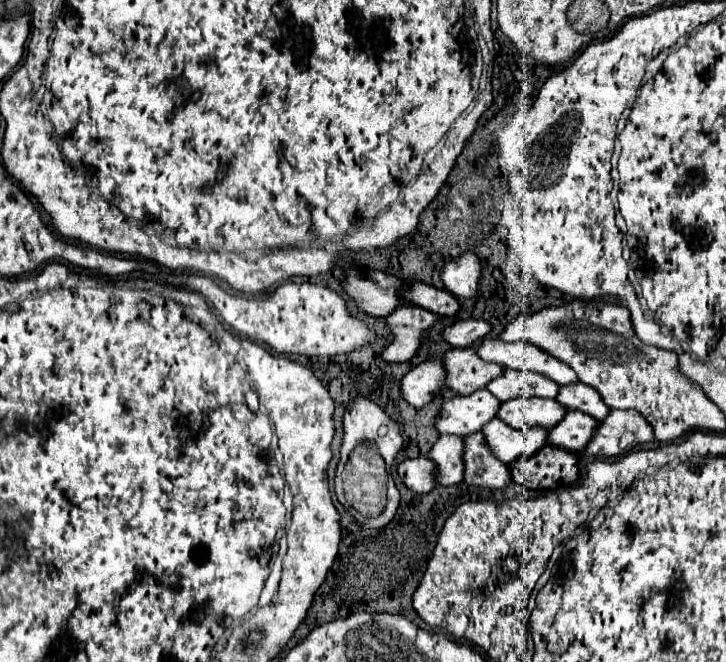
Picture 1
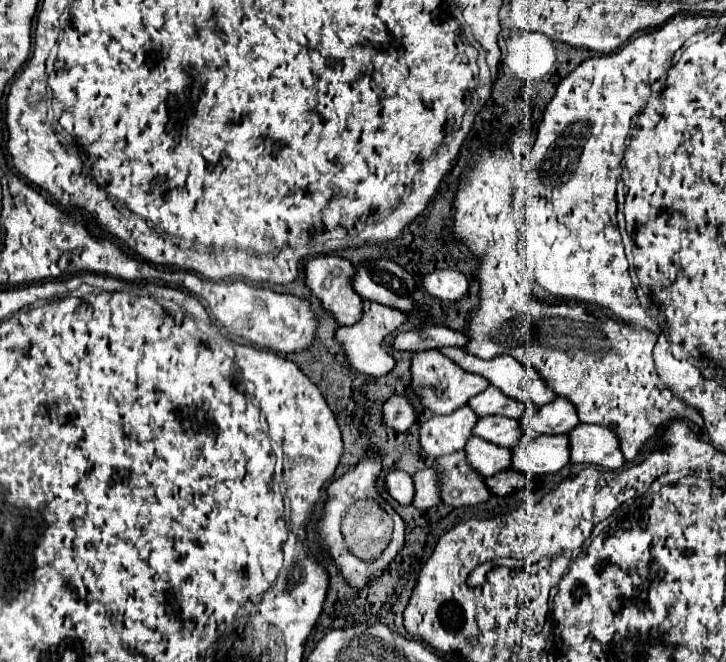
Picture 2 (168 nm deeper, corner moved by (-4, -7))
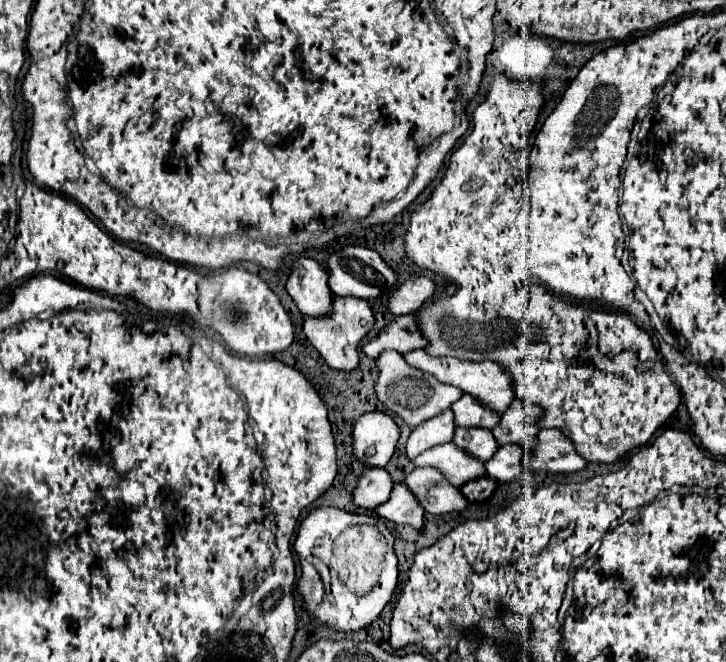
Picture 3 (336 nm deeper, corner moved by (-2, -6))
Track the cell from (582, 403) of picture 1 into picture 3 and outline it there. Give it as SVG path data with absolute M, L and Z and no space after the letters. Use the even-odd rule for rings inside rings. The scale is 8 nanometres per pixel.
M514 400L501 416L501 422L493 428L495 440L499 444L535 444L535 436L539 432L538 419L542 412L538 406L526 410L522 401Z

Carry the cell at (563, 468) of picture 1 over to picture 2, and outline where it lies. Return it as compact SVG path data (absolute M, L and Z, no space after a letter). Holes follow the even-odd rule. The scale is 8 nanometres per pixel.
M507 469L507 471L495 473L493 477L487 477L485 485L493 495L503 497L507 493L523 489L527 485L527 481L525 481L525 477L521 477L521 473L509 473L509 469Z

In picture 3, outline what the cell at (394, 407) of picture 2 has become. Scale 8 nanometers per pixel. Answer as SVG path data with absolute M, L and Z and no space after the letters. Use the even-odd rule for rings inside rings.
M373 410L363 414L353 428L355 456L369 466L385 466L399 440L399 424L387 412Z

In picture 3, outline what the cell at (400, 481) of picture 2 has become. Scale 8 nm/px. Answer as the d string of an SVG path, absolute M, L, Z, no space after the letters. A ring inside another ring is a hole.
M373 468L365 472L359 480L359 486L353 492L353 502L363 508L377 508L377 504L385 504L389 500L391 488L395 482L385 468Z

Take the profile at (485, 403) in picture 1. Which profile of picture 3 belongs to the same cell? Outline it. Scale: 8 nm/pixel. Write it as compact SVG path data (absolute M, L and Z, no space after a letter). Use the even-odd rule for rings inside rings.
M445 410L441 416L429 418L427 422L413 428L407 440L407 456L415 458L427 448L451 442L453 434L455 434L455 418L451 416L451 410Z

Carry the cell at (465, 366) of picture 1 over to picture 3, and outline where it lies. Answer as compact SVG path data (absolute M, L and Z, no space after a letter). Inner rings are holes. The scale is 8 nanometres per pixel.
M395 350L383 352L377 358L377 366L379 366L379 380L375 386L377 398L387 406L389 412L401 416L413 428L437 414L443 414L443 410L447 410L455 400L463 396L459 388L451 388L449 384L439 384L435 376L427 376L427 372L419 372L417 368L411 368L411 364L403 360L401 352Z

